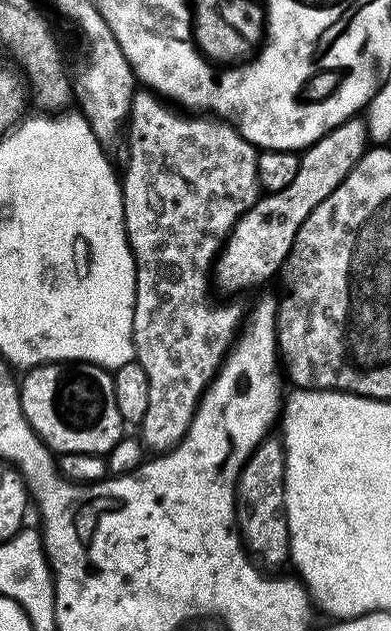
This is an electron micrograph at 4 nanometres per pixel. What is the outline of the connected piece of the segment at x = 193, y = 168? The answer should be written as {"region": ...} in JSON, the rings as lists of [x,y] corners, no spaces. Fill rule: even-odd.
{"region":[[[147,89],[136,90],[136,93],[131,98],[131,112],[127,115],[127,122],[125,124],[125,147],[127,143],[127,164],[124,165],[123,171],[121,167],[121,186],[123,189],[123,224],[125,225],[125,233],[127,234],[127,243],[131,247],[133,253],[133,261],[135,262],[135,308],[133,309],[133,329],[131,330],[131,336],[133,337],[133,345],[135,346],[135,357],[134,362],[141,365],[141,369],[145,373],[147,378],[147,404],[145,405],[145,417],[140,423],[137,424],[137,435],[142,442],[142,446],[151,453],[162,453],[170,451],[172,447],[175,447],[183,439],[183,434],[189,429],[191,424],[191,418],[195,416],[195,408],[199,406],[199,398],[202,397],[203,392],[207,390],[207,386],[210,385],[211,380],[214,379],[215,374],[219,372],[219,366],[223,363],[223,358],[226,357],[227,352],[231,350],[231,344],[235,342],[240,330],[241,324],[245,318],[244,308],[239,308],[235,301],[223,301],[227,303],[214,303],[213,300],[207,299],[207,283],[209,287],[209,280],[213,275],[213,264],[215,257],[219,251],[223,248],[223,242],[227,240],[227,234],[233,229],[233,225],[239,218],[241,218],[256,201],[258,201],[261,188],[259,186],[259,156],[260,152],[247,140],[245,137],[239,135],[239,130],[232,127],[230,123],[224,123],[222,119],[214,117],[208,117],[206,114],[199,113],[192,117],[190,114],[184,113],[182,110],[176,109],[170,102],[164,101],[160,96],[152,93]]]}

